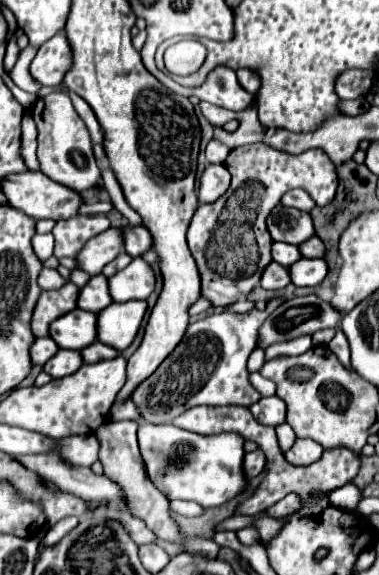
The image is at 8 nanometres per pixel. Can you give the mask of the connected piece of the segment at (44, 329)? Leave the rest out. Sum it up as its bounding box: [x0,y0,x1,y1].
[32,283,78,337]

